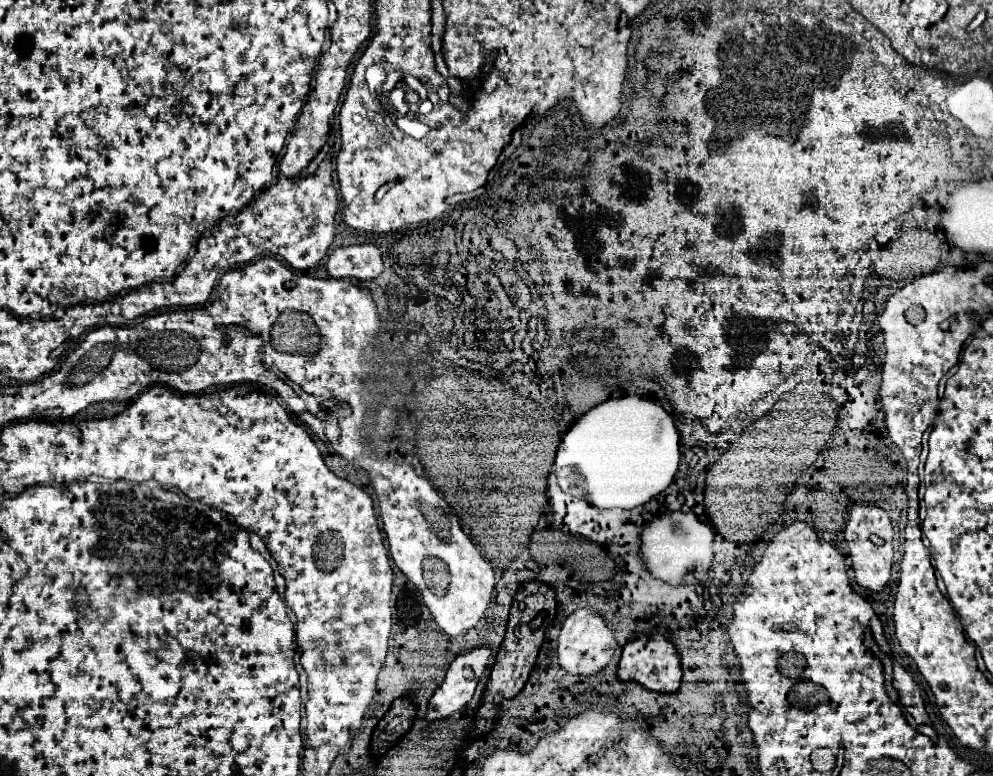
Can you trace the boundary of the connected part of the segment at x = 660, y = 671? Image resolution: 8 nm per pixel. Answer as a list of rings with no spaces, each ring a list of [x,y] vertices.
[[[654,634],[650,638],[638,638],[624,646],[622,658],[618,664],[618,680],[620,682],[636,682],[650,692],[670,694],[680,688],[680,678],[682,678],[680,656],[676,654],[676,648],[672,646],[672,642],[666,636]]]

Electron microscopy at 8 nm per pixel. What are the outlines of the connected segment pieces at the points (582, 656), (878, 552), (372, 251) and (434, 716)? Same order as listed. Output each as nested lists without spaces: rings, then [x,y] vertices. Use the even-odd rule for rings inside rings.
[[[582,608],[576,610],[572,616],[566,618],[566,622],[562,624],[560,636],[558,636],[558,664],[560,668],[564,668],[568,674],[576,674],[576,676],[594,676],[600,670],[606,668],[606,664],[610,662],[614,650],[616,650],[616,640],[612,630],[606,626],[606,622],[602,620],[602,616],[598,616],[596,612]]]
[[[905,489],[892,494],[892,498],[884,506],[882,504],[856,504],[856,506],[852,506],[850,520],[846,524],[844,534],[846,534],[846,544],[848,544],[850,558],[852,558],[854,580],[862,588],[872,590],[872,592],[880,592],[888,584],[890,568],[892,568],[892,524],[890,524],[888,512],[890,510],[906,510],[907,515],[907,509],[908,498]],[[884,510],[888,510],[887,514]]]
[[[374,244],[336,248],[330,254],[326,268],[332,278],[374,280],[382,272],[382,256]]]
[[[476,648],[452,660],[446,672],[446,680],[440,684],[440,688],[430,698],[430,706],[424,714],[426,728],[434,720],[450,718],[454,712],[458,712],[470,702],[478,686],[478,680],[488,666],[490,656],[492,656],[490,648]]]

